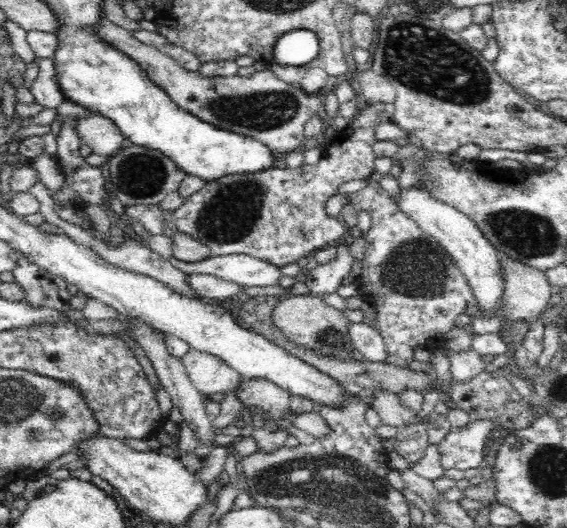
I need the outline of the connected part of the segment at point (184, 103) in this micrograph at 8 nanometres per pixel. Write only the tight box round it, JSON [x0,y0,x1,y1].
[94,18,323,155]

